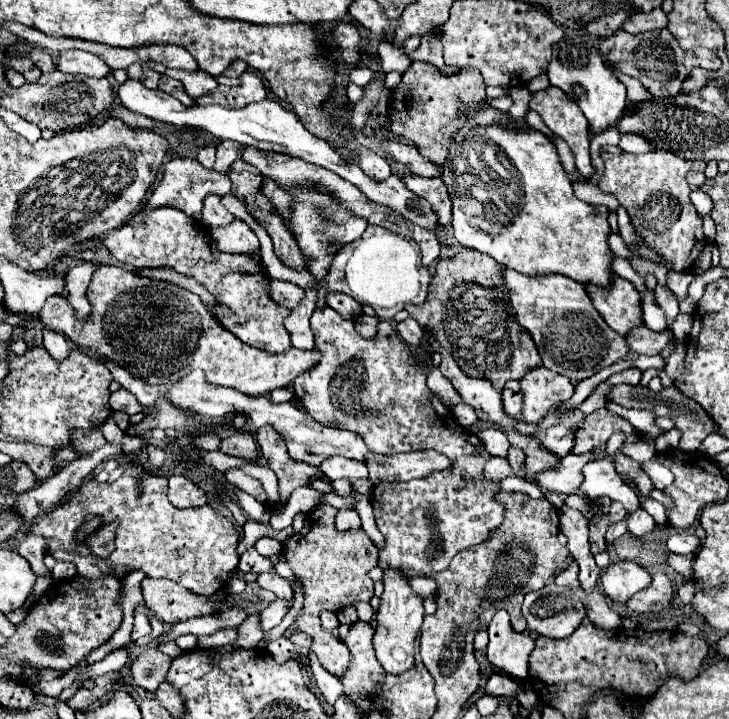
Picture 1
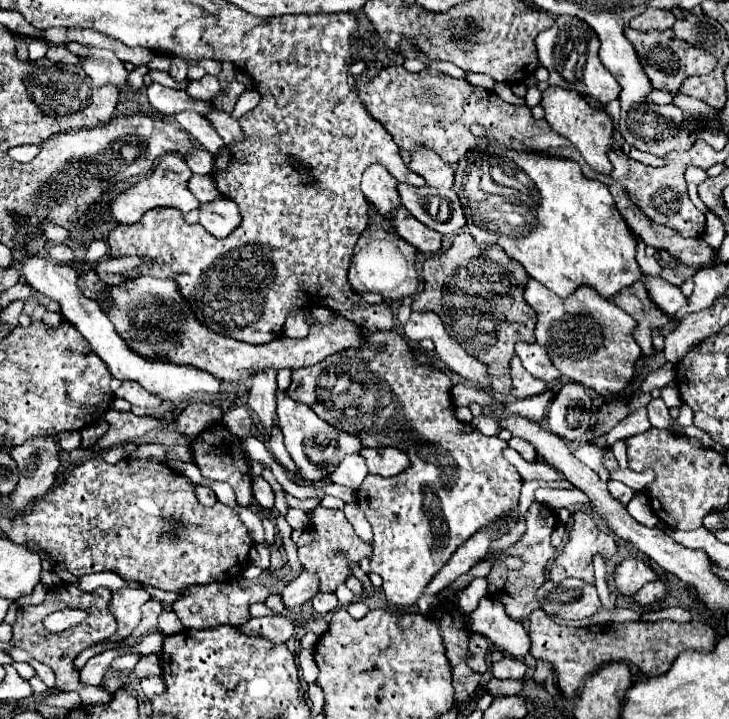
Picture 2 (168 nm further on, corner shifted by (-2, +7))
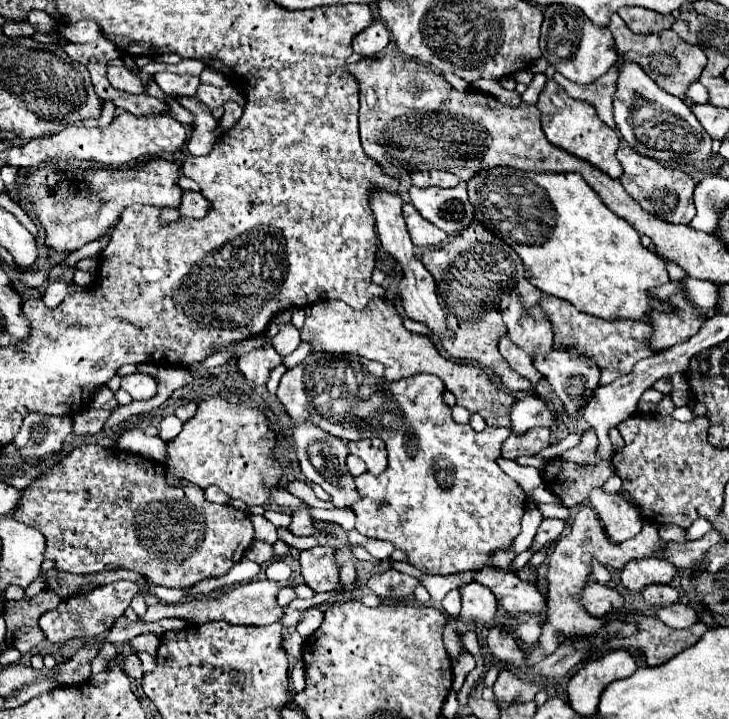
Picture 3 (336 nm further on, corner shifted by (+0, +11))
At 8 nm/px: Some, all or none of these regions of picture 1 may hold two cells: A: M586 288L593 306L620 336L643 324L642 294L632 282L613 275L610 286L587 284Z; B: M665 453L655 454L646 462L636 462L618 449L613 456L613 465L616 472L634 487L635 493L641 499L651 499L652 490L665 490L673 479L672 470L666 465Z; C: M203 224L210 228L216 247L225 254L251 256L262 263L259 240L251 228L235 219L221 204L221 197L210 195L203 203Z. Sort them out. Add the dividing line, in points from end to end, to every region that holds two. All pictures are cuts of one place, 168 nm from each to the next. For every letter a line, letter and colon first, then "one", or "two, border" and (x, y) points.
A: one
B: two, border (642, 463), (641, 469), (649, 477), (655, 488)
C: two, border (234, 218), (227, 225), (212, 226), (210, 228)

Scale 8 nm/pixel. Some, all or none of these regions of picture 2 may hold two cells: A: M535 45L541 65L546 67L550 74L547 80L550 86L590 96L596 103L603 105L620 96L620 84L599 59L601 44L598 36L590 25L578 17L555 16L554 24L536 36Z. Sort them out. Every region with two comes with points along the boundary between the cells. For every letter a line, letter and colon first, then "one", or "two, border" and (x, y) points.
A: one

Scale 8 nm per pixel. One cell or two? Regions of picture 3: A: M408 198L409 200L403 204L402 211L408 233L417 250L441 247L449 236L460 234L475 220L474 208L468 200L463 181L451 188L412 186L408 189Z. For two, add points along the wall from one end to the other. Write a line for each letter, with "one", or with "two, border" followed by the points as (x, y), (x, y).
A: two, border (407, 201), (426, 220), (449, 235)

